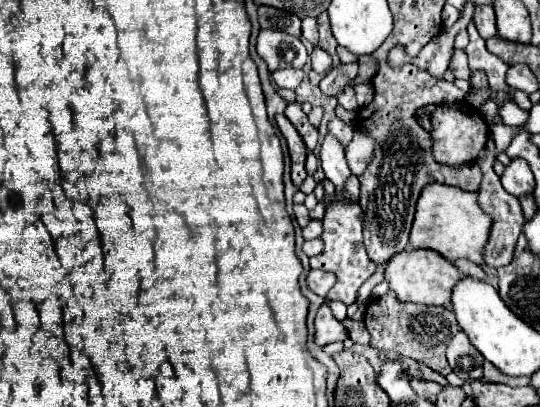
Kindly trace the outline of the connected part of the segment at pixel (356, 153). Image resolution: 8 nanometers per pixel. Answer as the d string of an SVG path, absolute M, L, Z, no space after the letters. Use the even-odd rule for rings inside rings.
M357 127L351 143L345 149L347 163L349 163L349 169L353 175L361 175L365 171L365 167L371 163L373 151L375 151L375 141L371 141L371 137L367 137L367 133L363 133Z

